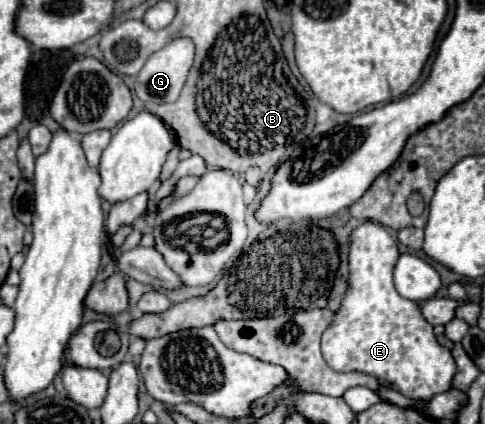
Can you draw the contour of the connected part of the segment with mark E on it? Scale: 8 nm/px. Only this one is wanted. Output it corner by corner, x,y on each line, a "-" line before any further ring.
367,221
359,225
351,235
351,255
349,255
349,291
335,315
335,323
323,333
321,351
325,361
335,371
365,371
375,375
379,381
393,385
395,391
413,399
431,399
435,393
451,389
451,379
455,373
455,361
451,351
441,347
433,335
433,327
423,319
421,309
415,301
403,299
393,285
393,267
399,259
395,239
377,223

